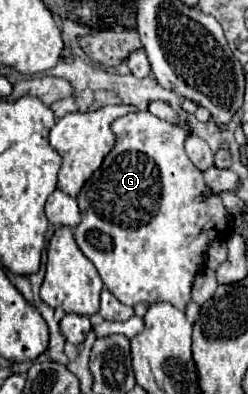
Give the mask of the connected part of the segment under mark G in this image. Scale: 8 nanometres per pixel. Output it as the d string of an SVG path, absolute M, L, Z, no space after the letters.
M132 112L112 122L116 144L104 158L102 166L84 182L78 194L78 206L82 222L74 228L74 238L82 254L96 266L104 288L110 290L122 304L134 306L138 302L168 300L172 306L184 310L190 302L192 282L196 272L204 264L204 252L212 240L226 238L230 234L226 222L226 210L218 194L206 194L202 172L194 168L184 152L186 132L156 120L150 112Z

